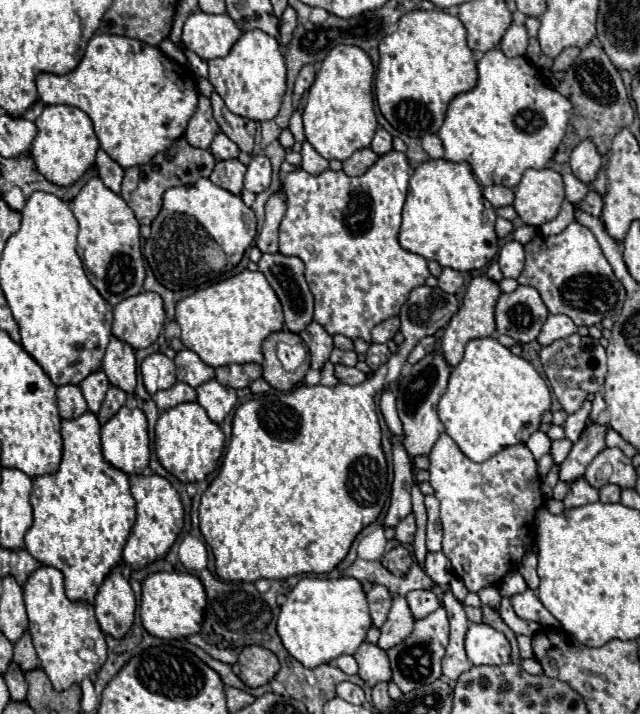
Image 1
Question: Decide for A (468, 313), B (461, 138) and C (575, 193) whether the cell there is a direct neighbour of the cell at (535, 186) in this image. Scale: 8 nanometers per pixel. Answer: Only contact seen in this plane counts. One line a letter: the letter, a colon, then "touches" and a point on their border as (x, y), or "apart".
A: apart
B: touches (525, 171)
C: touches (563, 185)

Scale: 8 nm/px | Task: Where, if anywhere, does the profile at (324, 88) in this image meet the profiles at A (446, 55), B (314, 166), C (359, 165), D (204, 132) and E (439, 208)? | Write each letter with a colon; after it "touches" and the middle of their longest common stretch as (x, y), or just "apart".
A: touches (373, 87)
B: touches (317, 151)
C: touches (355, 152)
D: apart
E: apart

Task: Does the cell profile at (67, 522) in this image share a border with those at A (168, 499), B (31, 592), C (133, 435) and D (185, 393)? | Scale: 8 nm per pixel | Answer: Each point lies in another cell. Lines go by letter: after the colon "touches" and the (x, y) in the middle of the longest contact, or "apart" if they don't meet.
A: touches (133, 523)
B: touches (64, 586)
C: touches (107, 460)
D: apart

